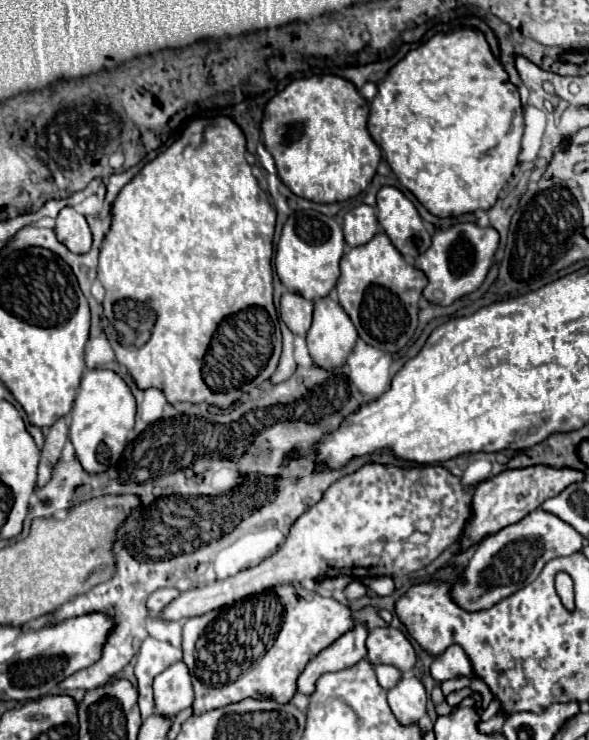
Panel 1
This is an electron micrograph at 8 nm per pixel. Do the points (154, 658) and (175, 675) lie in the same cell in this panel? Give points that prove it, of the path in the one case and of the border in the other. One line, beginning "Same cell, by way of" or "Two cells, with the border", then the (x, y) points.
Two cells, with the border (155, 712), (154, 691), (152, 688), (155, 677), (163, 673), (171, 665), (177, 663), (177, 661), (182, 660)

